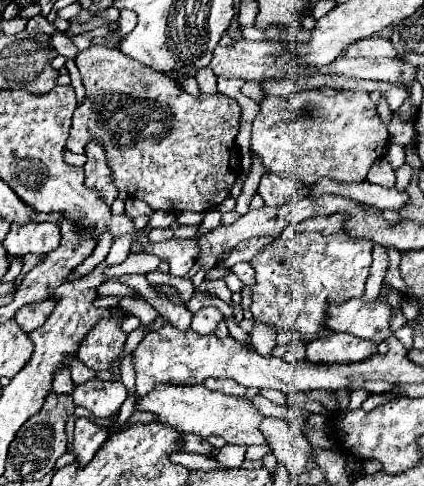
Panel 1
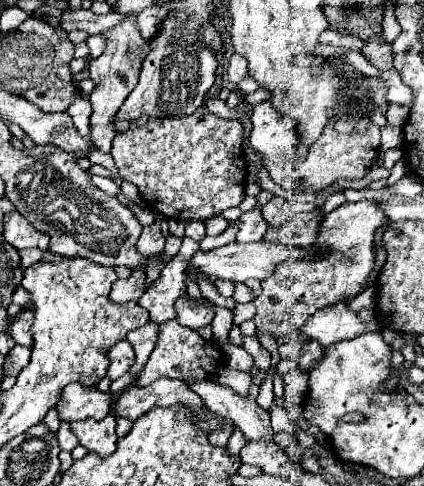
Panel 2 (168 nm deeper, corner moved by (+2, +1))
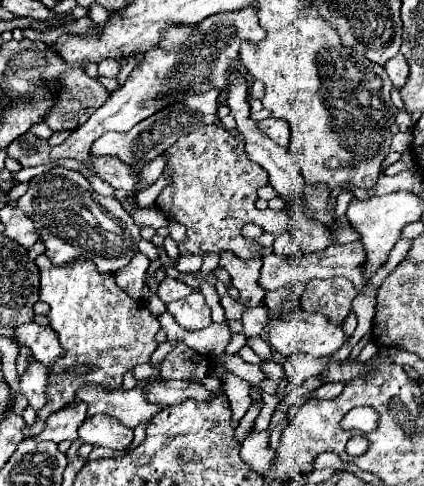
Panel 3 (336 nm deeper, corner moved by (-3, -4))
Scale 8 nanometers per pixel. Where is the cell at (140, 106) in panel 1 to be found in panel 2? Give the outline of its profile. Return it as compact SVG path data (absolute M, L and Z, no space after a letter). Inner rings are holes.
M205 107L183 119L145 123L133 135L117 135L113 161L123 181L135 183L143 203L169 219L207 221L229 207L239 207L245 197L247 161L241 147L243 125L219 119Z

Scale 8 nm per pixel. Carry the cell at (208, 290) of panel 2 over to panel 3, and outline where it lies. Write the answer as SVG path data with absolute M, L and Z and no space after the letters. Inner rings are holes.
M166 278L166 280L160 284L160 288L158 288L158 296L160 296L160 300L162 300L164 304L174 302L174 300L184 298L184 296L194 294L194 292L196 292L194 288L190 288L188 284L180 282L178 278Z

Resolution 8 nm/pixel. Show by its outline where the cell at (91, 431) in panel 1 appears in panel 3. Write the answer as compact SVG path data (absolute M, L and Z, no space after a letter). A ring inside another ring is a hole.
M102 414L86 418L78 428L78 436L86 444L104 446L110 450L124 450L134 438L130 428L122 428L118 420L110 420Z

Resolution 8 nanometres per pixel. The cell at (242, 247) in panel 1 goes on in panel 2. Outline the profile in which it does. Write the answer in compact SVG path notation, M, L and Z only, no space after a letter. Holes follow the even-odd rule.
M311 211L311 213L303 213L303 215L295 215L295 221L291 224L286 223L279 229L268 229L263 237L263 241L277 241L283 245L311 245L315 241L315 233L321 227L321 219L323 213L319 211Z

